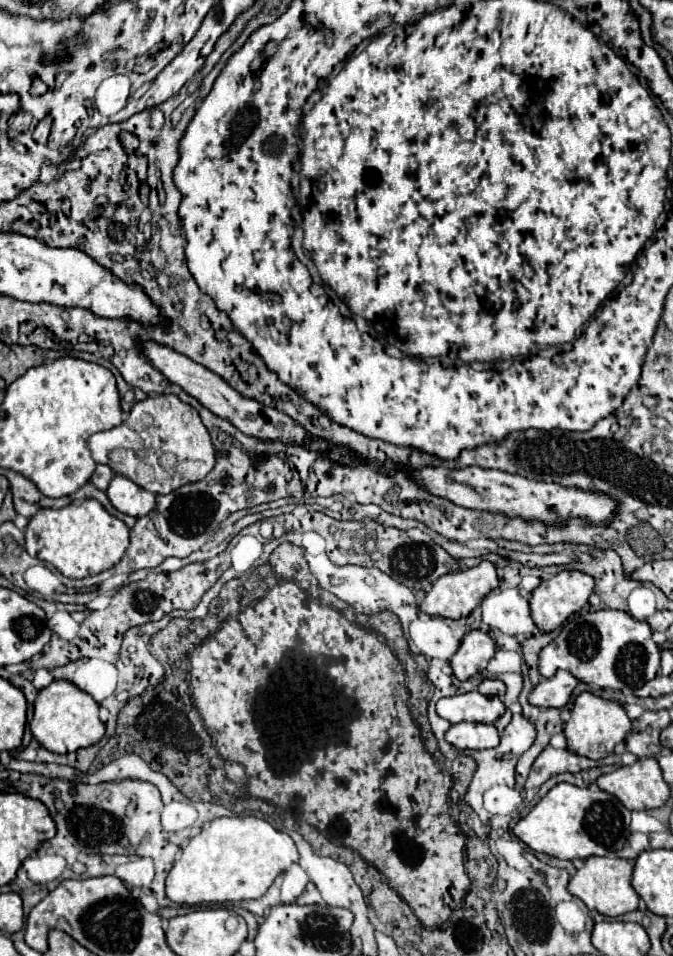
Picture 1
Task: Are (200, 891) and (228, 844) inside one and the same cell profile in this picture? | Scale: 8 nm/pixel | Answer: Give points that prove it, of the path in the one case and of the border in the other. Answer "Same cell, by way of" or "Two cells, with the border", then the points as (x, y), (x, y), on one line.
Same cell, by way of (219, 873)

